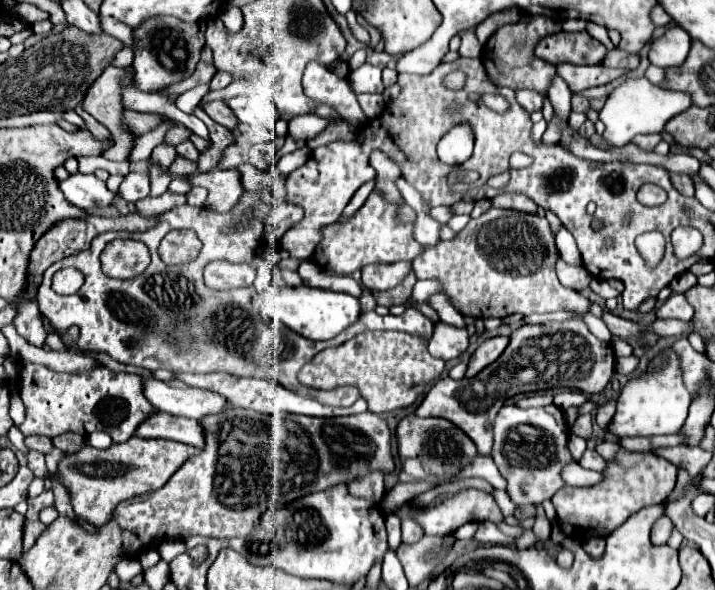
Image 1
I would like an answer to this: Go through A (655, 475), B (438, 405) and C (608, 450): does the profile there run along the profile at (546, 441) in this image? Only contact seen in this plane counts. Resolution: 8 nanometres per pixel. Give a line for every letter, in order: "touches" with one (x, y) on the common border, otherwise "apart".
A: touches (556, 491)
B: touches (492, 427)
C: apart

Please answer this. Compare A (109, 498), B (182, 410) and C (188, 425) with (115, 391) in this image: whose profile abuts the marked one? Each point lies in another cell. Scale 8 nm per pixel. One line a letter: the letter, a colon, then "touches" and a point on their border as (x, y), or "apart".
A: touches (125, 440)
B: touches (148, 398)
C: touches (143, 422)

